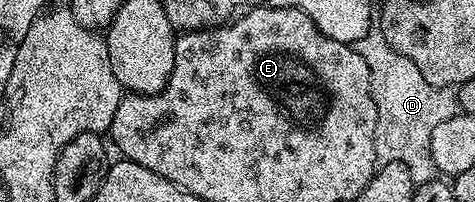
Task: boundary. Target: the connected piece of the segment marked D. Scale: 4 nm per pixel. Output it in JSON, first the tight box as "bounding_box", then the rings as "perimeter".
{"bounding_box":[353,31,456,183],"perimeter":[[[377,31],[369,32],[361,39],[357,39],[353,47],[357,51],[357,55],[361,55],[361,59],[365,59],[365,67],[369,67],[371,98],[375,101],[379,112],[375,128],[376,162],[405,163],[405,167],[409,167],[409,175],[416,183],[428,180],[436,172],[435,164],[431,158],[429,139],[433,139],[433,127],[445,123],[445,119],[449,119],[456,113],[456,90],[454,88],[442,89],[429,83],[429,79],[425,79],[425,75],[421,75],[421,71],[417,71],[413,59],[405,59],[405,55],[393,51],[393,47],[389,47],[389,43],[385,43],[385,39]]]}

